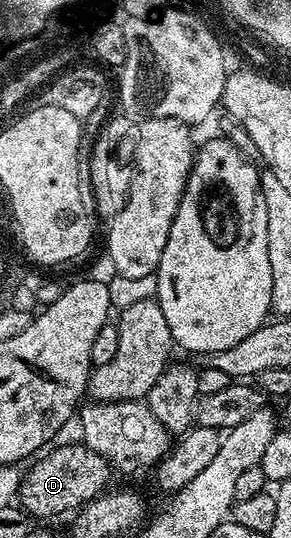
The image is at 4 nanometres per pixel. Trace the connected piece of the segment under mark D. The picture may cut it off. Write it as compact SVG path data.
M83 441L64 443L61 447L55 447L45 450L31 464L33 467L23 472L20 481L18 503L33 520L52 519L55 515L66 514L67 511L79 511L91 499L97 499L105 494L109 486L108 478L114 475L106 457L102 457L102 453L94 453L94 449L90 449Z

